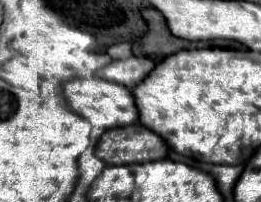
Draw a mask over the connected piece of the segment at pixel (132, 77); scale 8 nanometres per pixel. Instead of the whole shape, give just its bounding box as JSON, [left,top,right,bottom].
[97,57,157,89]

